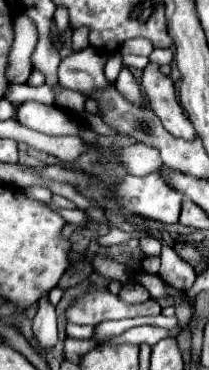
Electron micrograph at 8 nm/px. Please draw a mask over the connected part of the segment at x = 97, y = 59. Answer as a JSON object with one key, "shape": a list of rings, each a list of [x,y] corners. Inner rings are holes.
{"shape":[[[93,47],[73,53],[65,57],[59,65],[59,83],[65,89],[73,89],[83,93],[85,97],[91,97],[95,93],[93,89],[103,89],[105,85],[109,85],[103,75],[105,61],[107,55],[97,53],[97,49]]]}

